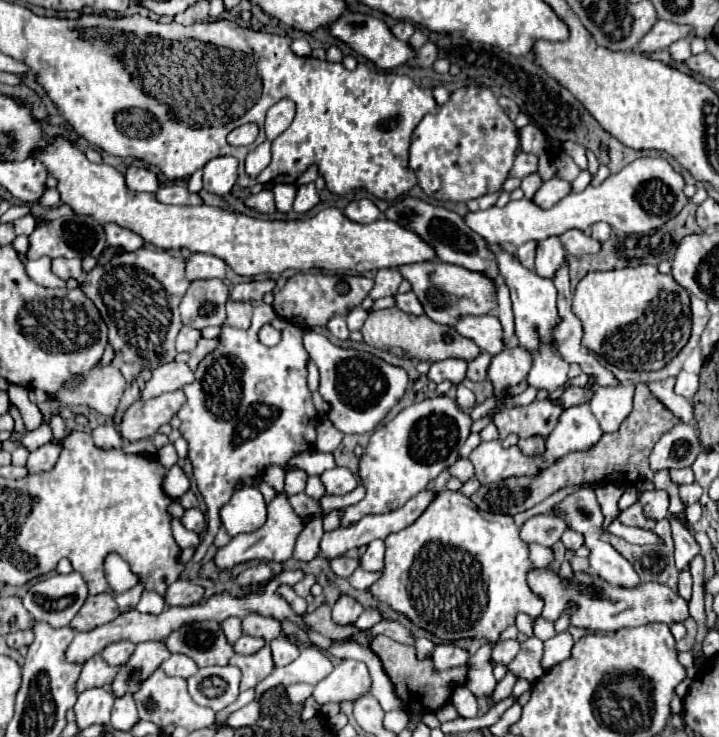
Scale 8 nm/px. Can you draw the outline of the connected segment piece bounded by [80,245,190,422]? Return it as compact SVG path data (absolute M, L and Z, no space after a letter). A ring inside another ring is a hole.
M153 245L142 247L136 252L122 252L118 256L114 256L108 264L104 266L96 266L90 274L86 274L86 278L80 284L80 290L96 304L102 320L108 326L108 344L114 348L114 360L110 362L112 366L116 366L124 378L128 380L128 388L126 394L122 398L116 422L120 418L120 414L134 402L138 400L138 384L136 378L140 374L142 368L148 368L148 364L166 364L172 362L176 356L176 334L182 328L182 320L180 320L180 312L178 306L190 286L186 274L184 274L184 260L176 258L172 254L168 254L166 250L159 249Z

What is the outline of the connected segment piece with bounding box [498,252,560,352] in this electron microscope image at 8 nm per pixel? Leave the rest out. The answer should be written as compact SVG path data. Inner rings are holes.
M512 252L498 254L498 260L500 260L500 272L510 288L514 322L516 322L516 338L520 346L524 346L528 352L536 352L540 344L552 346L552 330L556 328L556 322L560 322L558 308L556 308L556 286L552 284L550 278L540 278L536 272L526 270Z

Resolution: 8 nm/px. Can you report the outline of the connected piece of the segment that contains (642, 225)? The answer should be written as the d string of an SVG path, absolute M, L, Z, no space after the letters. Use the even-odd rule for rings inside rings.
M638 158L624 166L618 174L608 176L600 186L586 186L578 194L564 196L554 208L540 210L532 200L510 200L504 208L488 208L466 214L466 224L488 242L520 246L530 240L546 240L548 236L560 236L570 228L586 230L596 222L608 222L626 234L644 234L660 228L674 218L688 202L684 196L684 176L676 172L666 158Z

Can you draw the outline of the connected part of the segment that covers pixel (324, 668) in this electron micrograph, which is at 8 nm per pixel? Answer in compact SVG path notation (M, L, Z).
M304 648L294 662L290 662L288 666L276 668L268 678L264 678L256 686L256 698L260 698L262 692L266 692L268 688L274 688L278 684L282 684L282 686L290 686L296 682L318 684L330 672L332 672L332 662L322 652L312 650L312 648Z

